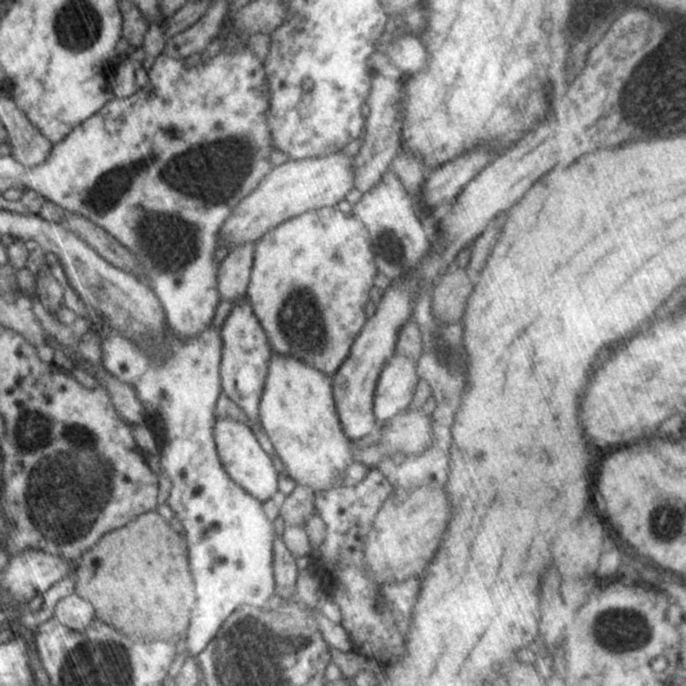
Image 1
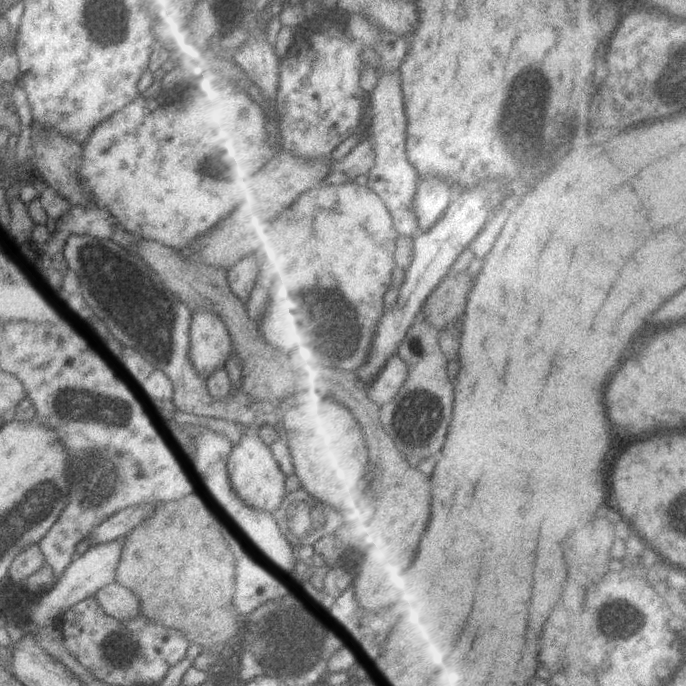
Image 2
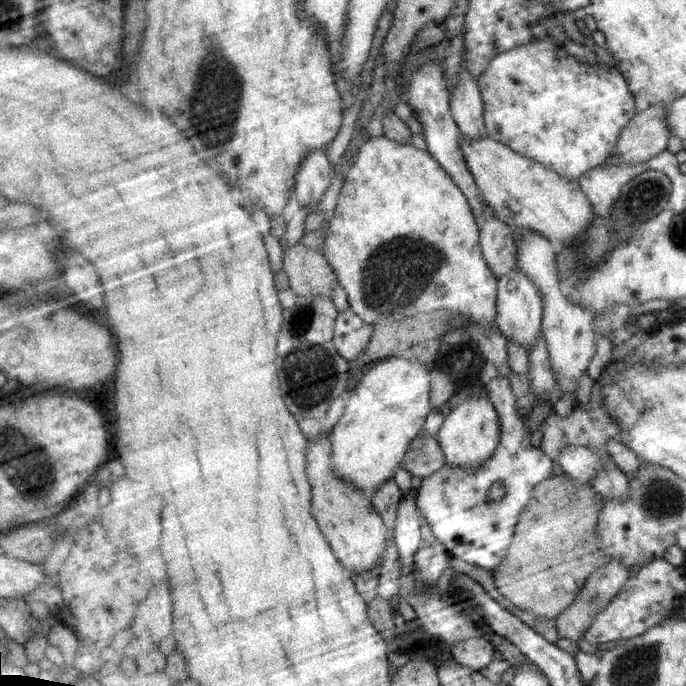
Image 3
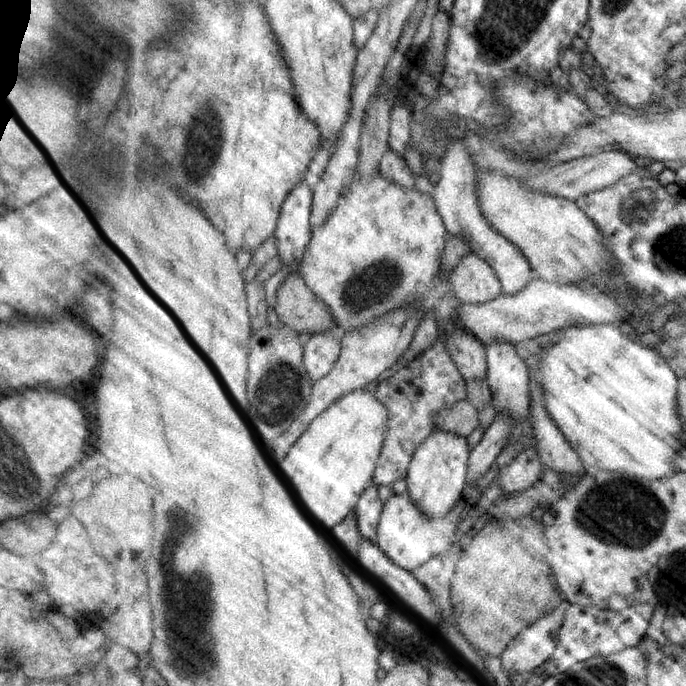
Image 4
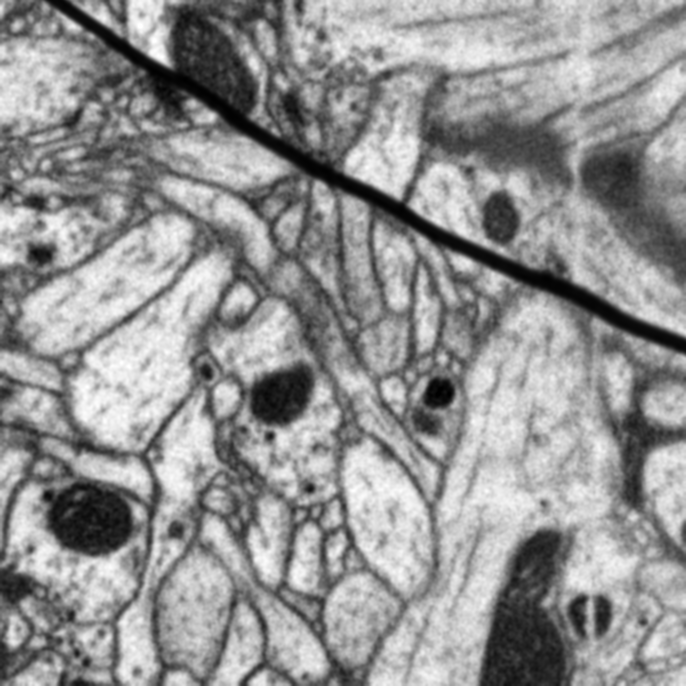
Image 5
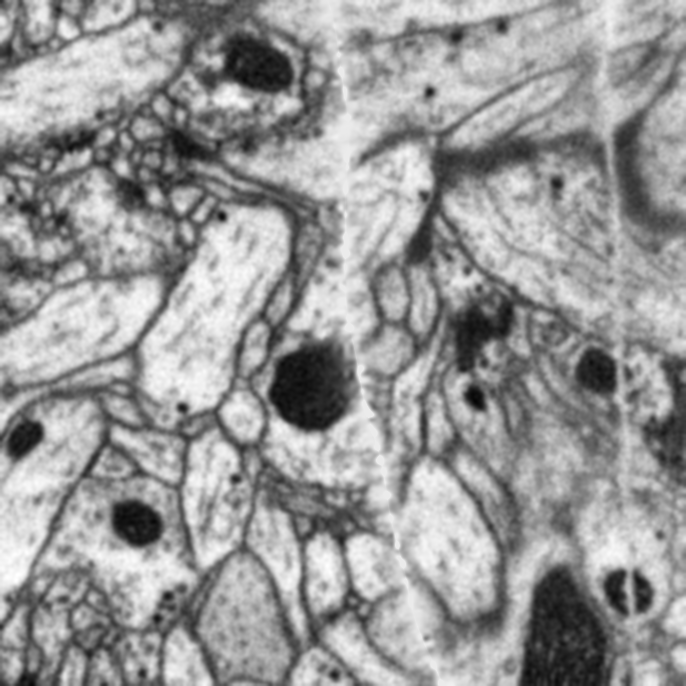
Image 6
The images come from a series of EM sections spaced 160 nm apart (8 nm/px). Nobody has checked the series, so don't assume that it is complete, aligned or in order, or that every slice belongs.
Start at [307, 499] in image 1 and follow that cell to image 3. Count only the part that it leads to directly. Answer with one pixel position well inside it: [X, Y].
[422, 456]

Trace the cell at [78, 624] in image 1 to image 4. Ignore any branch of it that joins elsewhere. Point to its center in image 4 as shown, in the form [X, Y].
[523, 654]

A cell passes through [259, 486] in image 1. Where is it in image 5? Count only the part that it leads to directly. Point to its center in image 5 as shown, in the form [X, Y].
[268, 538]

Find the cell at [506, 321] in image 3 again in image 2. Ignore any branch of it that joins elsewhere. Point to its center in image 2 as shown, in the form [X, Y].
[211, 347]

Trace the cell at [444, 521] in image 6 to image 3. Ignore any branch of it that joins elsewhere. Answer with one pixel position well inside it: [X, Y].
[390, 404]

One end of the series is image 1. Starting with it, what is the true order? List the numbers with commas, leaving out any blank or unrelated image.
1, 2, 3, 4, 5, 6

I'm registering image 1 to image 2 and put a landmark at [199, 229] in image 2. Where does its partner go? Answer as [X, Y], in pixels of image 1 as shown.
[177, 239]

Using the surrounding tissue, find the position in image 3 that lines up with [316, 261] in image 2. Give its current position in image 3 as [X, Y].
[414, 218]

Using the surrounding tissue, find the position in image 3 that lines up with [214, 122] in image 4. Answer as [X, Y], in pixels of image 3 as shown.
[233, 114]

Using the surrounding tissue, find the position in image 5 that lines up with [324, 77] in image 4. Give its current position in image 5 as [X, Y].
[392, 130]

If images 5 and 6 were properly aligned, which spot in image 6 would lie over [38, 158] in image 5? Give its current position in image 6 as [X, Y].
[56, 172]

